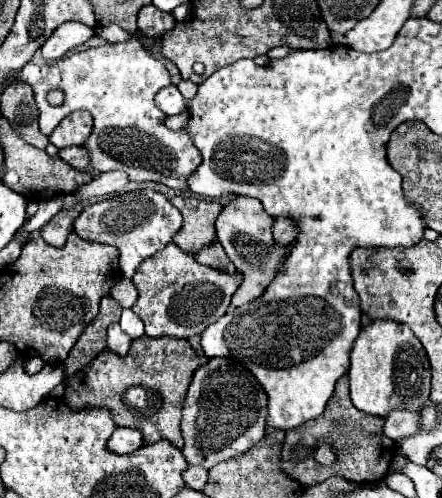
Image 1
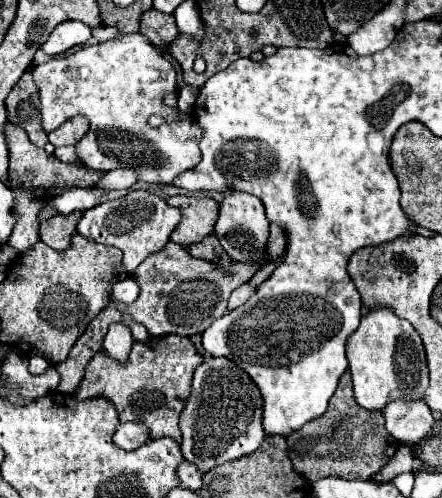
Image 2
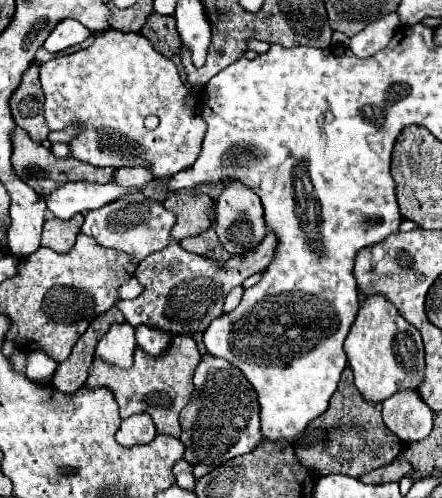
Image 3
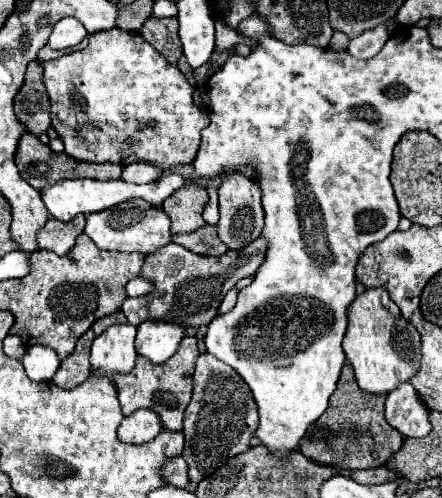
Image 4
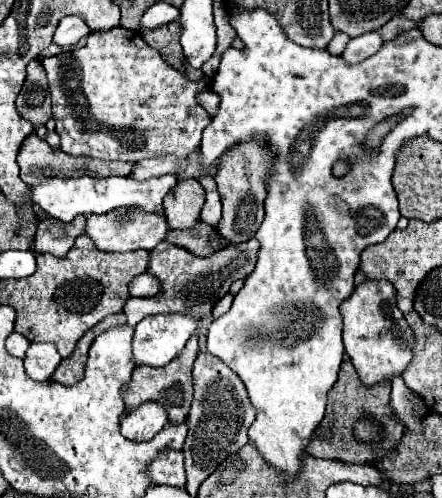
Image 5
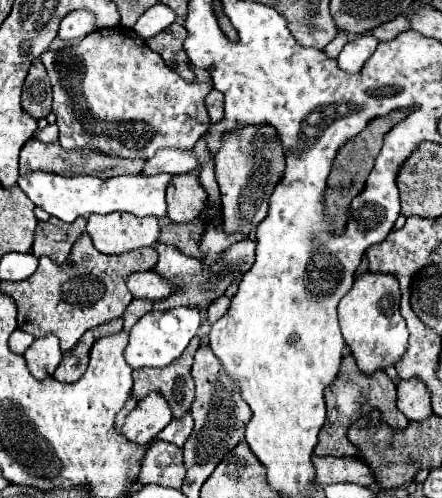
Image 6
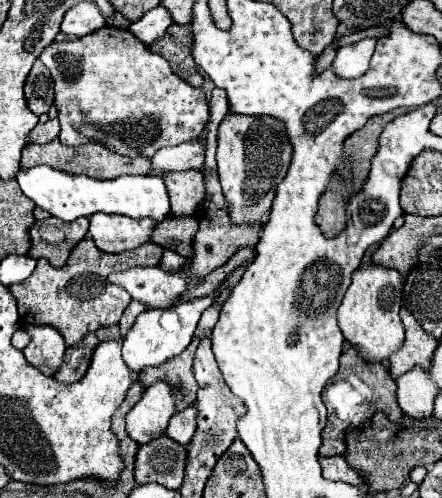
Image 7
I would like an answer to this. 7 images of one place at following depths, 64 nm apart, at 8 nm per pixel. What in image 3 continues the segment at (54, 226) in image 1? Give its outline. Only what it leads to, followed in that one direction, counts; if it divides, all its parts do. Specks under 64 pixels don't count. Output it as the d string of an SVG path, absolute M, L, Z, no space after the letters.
M76 214L68 220L46 220L42 228L42 246L52 248L54 252L68 252L74 246L76 234L80 232L80 224L84 222L82 214Z

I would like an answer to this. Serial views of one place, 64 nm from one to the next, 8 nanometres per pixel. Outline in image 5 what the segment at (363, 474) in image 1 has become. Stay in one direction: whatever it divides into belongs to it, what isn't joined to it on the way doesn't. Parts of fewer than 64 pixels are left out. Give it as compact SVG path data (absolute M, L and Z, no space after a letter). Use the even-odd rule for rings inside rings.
M346 360L346 362L342 362L338 379L327 396L326 416L318 424L318 428L312 434L310 444L306 446L306 452L310 456L324 458L324 460L340 460L346 464L372 464L372 462L380 460L380 456L390 454L398 446L398 442L404 434L404 428L392 416L390 406L388 406L390 384L380 384L380 388L364 388L364 384L360 384L360 380L356 376L356 370L352 368L352 362ZM364 416L370 416L372 420L376 420L382 426L382 430L384 430L382 442L364 444L354 438L354 434L352 434L354 422L358 422Z

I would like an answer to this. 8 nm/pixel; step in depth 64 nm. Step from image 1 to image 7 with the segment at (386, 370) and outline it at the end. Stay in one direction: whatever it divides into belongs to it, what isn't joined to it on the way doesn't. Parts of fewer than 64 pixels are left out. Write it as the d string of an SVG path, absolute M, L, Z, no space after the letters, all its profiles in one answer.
M376 264L360 266L352 274L352 284L338 308L338 326L366 362L384 362L404 344L404 324L398 316L402 306L402 280L392 268Z

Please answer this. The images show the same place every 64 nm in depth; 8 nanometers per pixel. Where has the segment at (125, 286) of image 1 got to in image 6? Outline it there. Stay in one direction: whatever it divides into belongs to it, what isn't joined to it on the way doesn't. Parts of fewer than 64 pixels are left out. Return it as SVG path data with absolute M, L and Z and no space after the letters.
M154 270L148 272L136 272L128 278L128 290L134 298L148 298L148 300L162 300L172 294L174 284L168 284L162 276L158 276Z

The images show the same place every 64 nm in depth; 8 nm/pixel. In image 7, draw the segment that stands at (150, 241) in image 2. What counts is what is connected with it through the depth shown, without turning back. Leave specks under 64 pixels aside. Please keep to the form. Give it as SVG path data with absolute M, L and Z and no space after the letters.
M92 214L88 234L96 248L108 254L134 250L152 240L156 228L154 220L134 220L120 214Z

